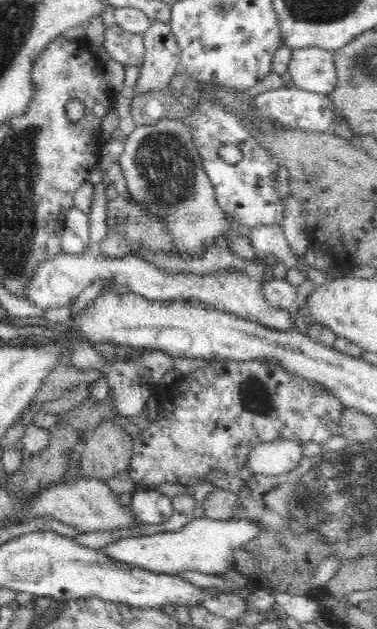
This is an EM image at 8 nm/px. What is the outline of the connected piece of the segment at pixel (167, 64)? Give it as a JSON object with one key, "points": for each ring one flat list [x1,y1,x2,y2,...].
{"points":[[154,21,142,35,146,55,144,55,144,63,141,65,139,77,133,88,133,97,140,97,144,93,154,93,154,91,164,91,169,86,172,76,181,68,180,47,172,33,170,23]]}

